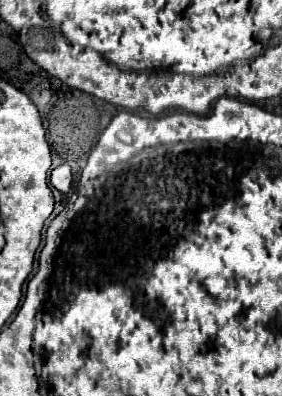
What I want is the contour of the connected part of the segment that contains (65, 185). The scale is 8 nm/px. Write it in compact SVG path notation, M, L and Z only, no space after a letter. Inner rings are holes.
M60 165L50 173L50 181L52 185L60 191L60 193L68 193L72 187L72 171L68 165Z

